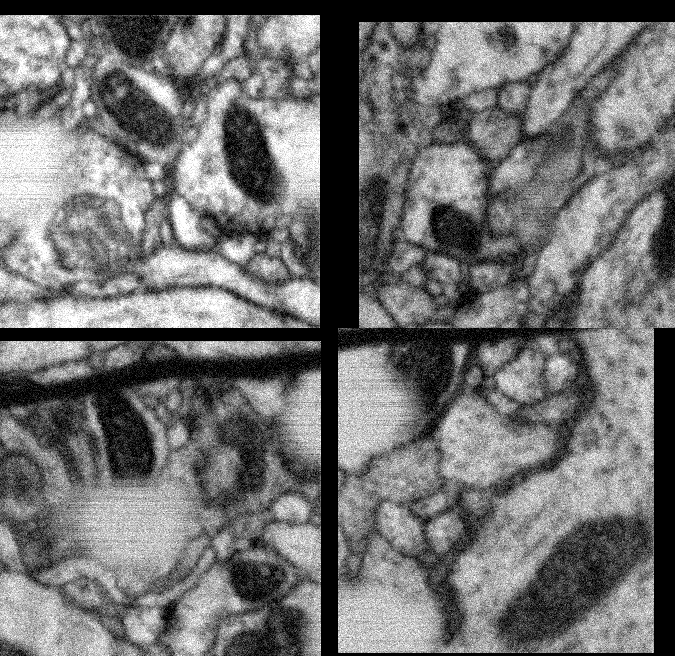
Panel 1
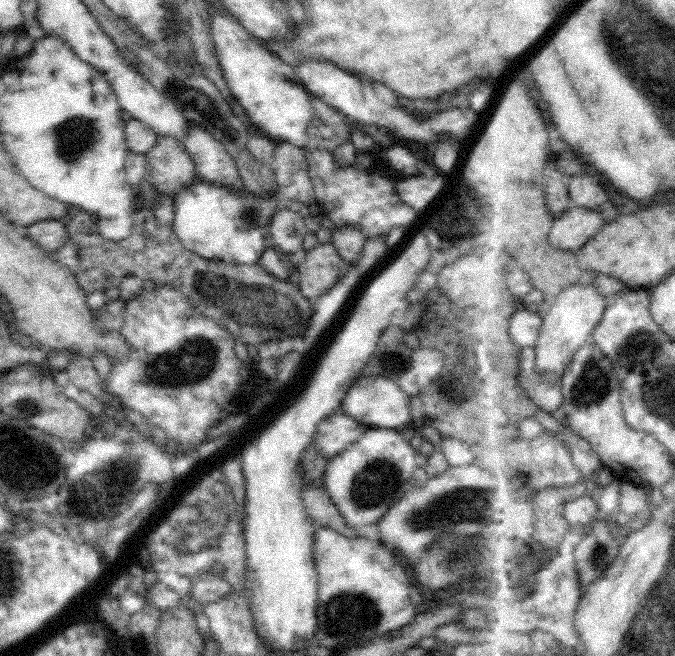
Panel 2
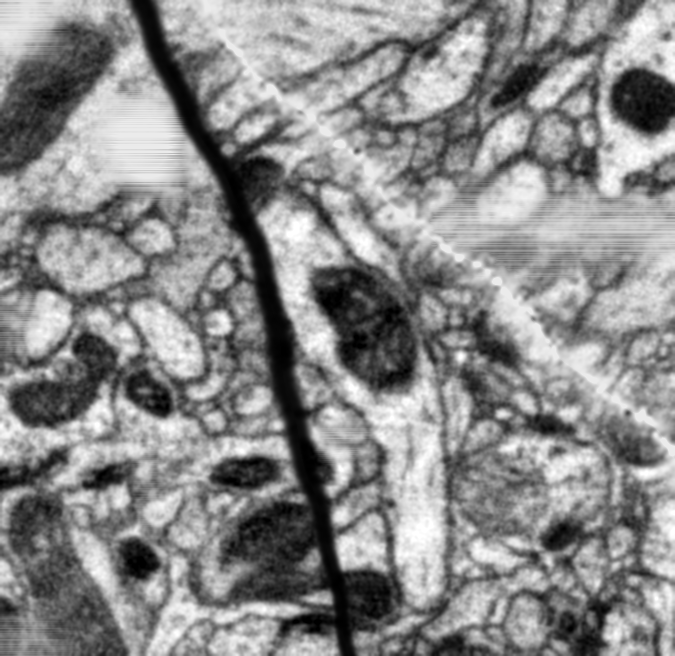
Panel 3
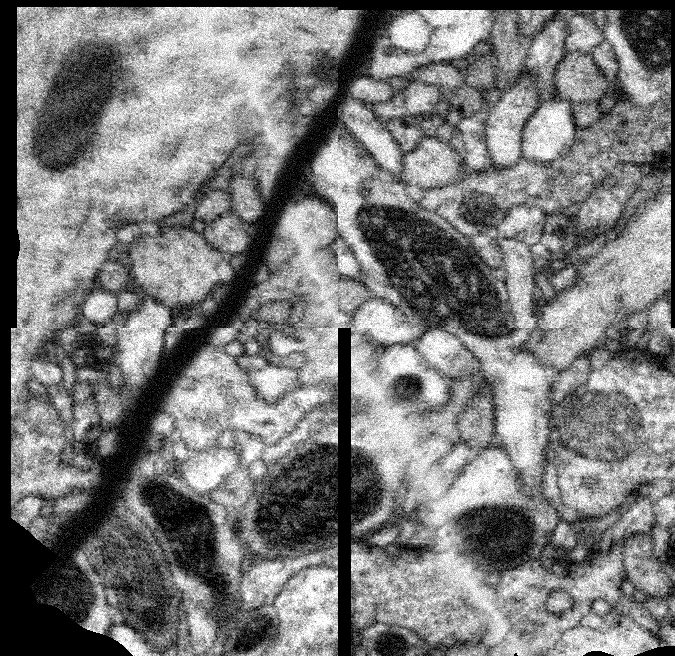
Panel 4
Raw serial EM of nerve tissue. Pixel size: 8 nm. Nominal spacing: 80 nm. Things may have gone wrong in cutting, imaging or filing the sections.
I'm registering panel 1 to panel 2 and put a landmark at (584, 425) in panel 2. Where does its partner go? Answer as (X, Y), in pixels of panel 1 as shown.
(204, 574)

